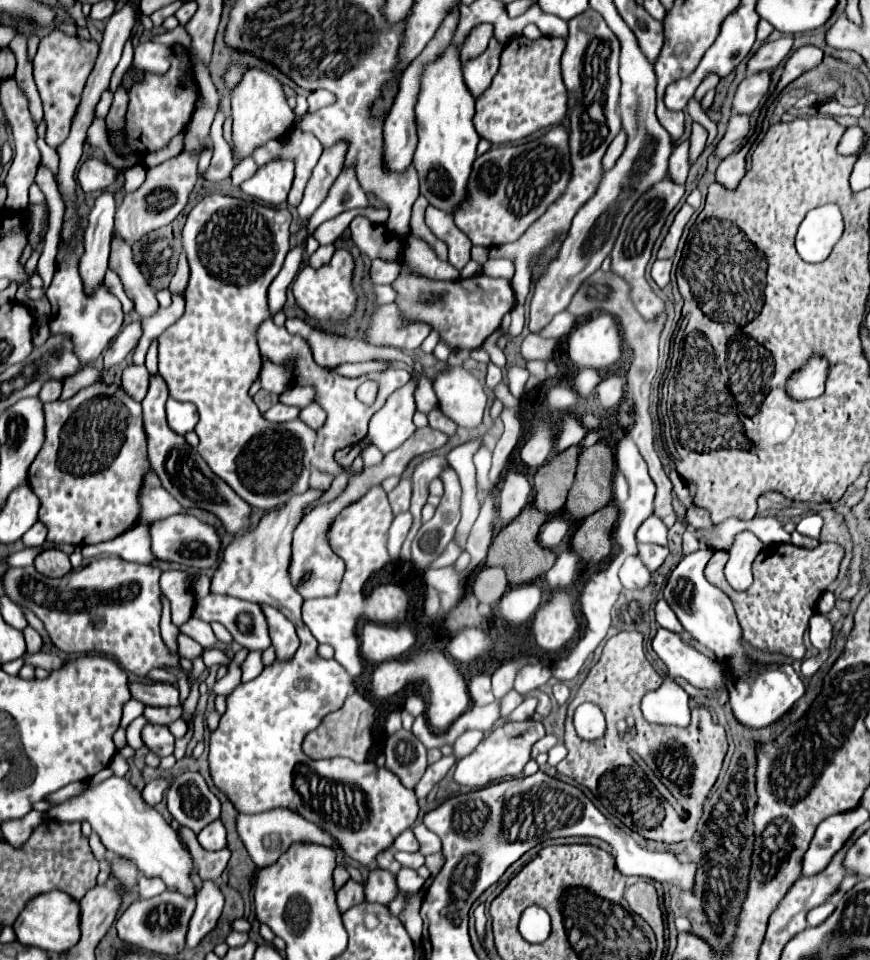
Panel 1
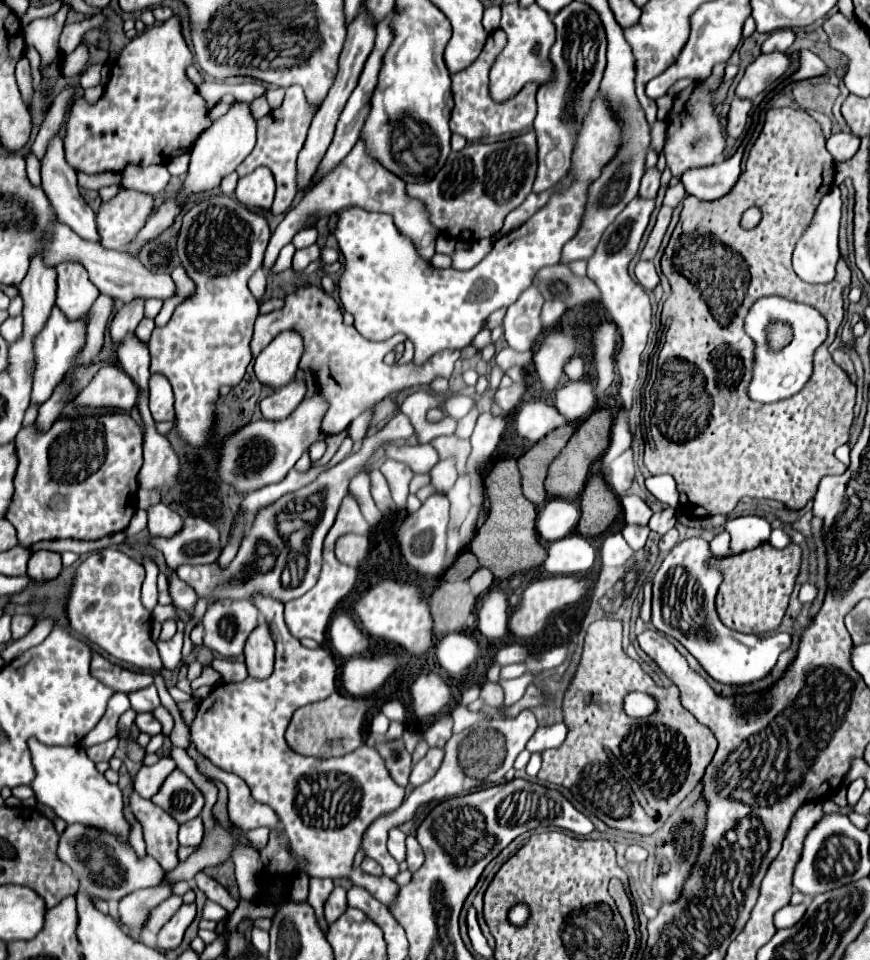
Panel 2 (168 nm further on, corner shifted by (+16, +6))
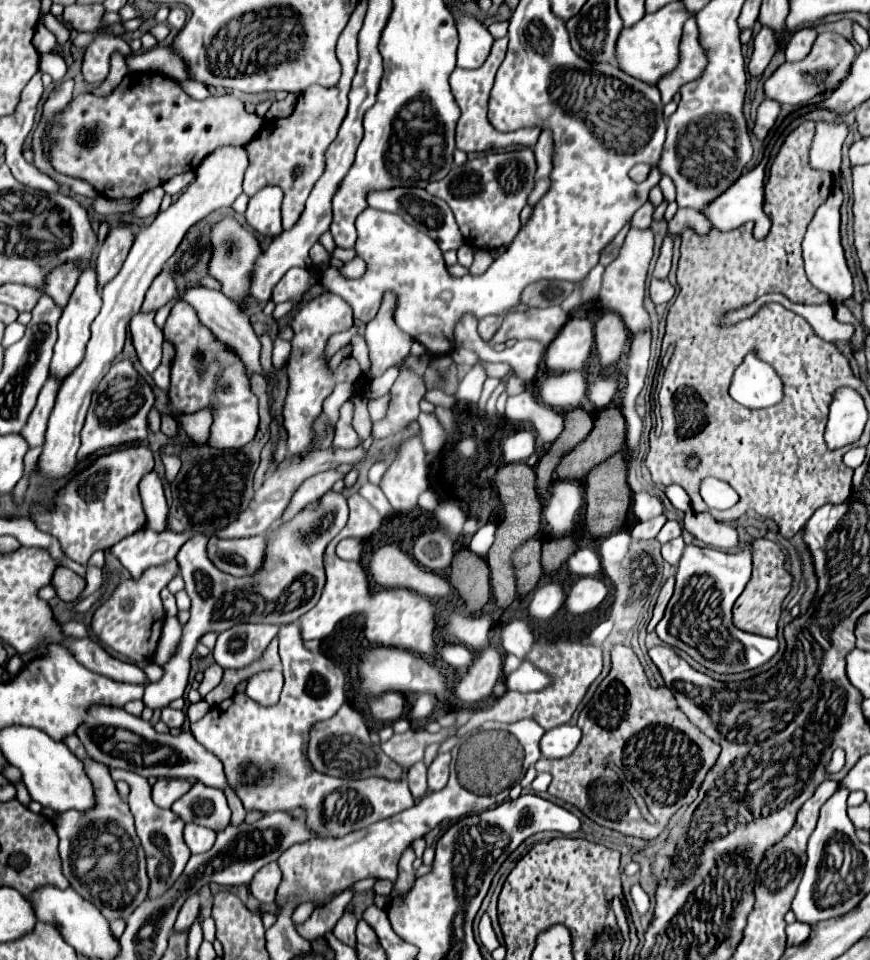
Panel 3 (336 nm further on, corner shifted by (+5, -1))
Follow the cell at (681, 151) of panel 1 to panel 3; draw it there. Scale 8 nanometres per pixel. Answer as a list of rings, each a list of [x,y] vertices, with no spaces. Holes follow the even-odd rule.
[[[645,202],[643,208],[639,208],[639,210],[633,214],[633,218],[631,218],[631,228],[641,228],[641,230],[645,230],[645,228],[651,226],[651,222],[653,222],[653,206],[651,206],[651,202]]]

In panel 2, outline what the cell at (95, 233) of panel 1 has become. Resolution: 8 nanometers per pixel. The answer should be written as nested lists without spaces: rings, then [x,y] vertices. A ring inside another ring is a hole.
[[[64,261],[56,267],[56,273],[58,273],[56,305],[68,319],[76,319],[92,307],[100,291],[88,279],[88,273],[82,263]]]

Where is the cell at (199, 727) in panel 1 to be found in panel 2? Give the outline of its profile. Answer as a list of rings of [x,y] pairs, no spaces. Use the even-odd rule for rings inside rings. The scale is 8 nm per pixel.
[[[162,757],[158,763],[154,765],[142,765],[142,769],[136,773],[134,777],[134,791],[144,797],[150,799],[152,795],[158,793],[162,781],[176,769],[176,763],[172,757]]]

